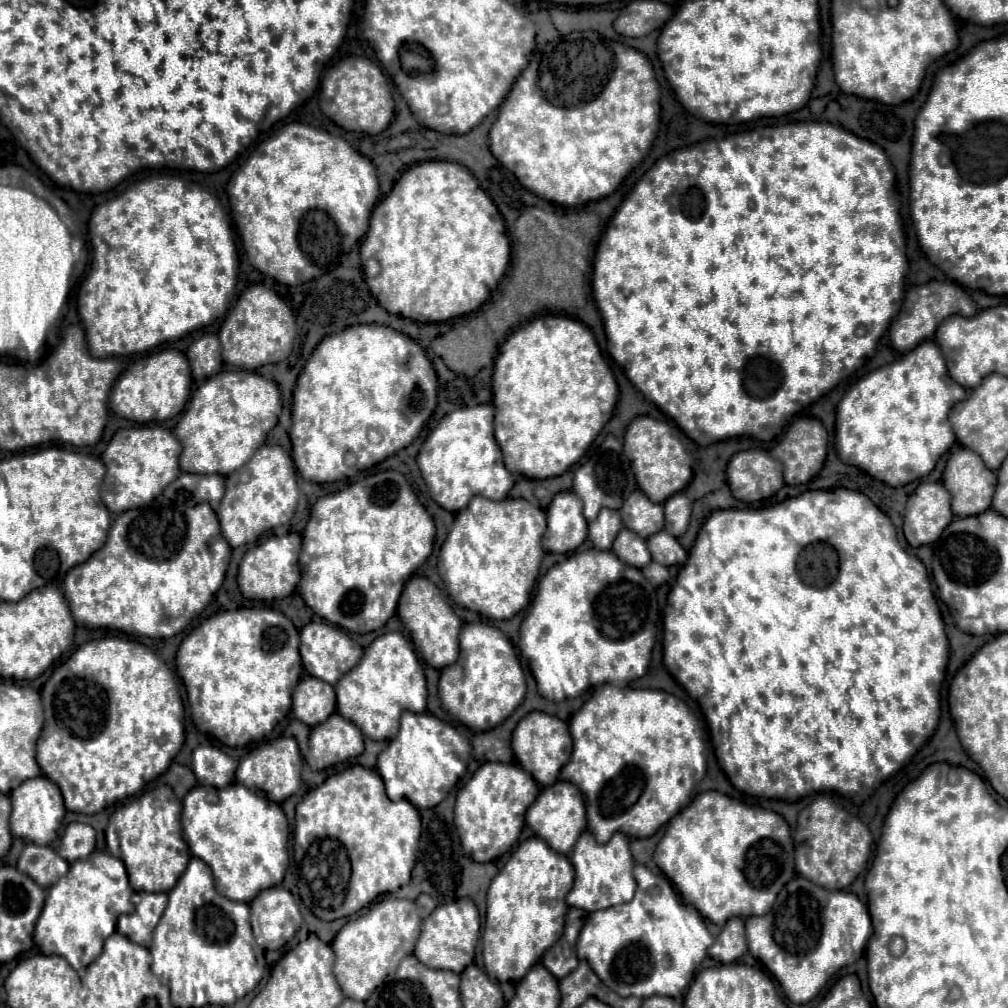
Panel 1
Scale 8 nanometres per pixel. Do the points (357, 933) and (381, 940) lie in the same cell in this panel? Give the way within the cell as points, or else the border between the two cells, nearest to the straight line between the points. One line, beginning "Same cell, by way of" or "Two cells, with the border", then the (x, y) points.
Same cell, by way of (355, 927)

